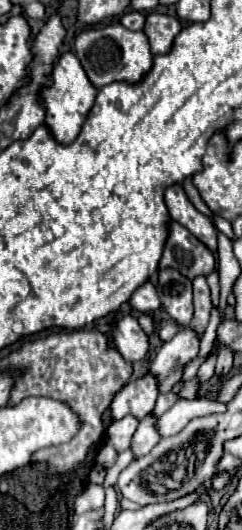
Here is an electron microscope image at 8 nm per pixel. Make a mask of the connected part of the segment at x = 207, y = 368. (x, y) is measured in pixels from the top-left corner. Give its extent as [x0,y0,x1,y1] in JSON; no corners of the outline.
[197,340,217,388]

